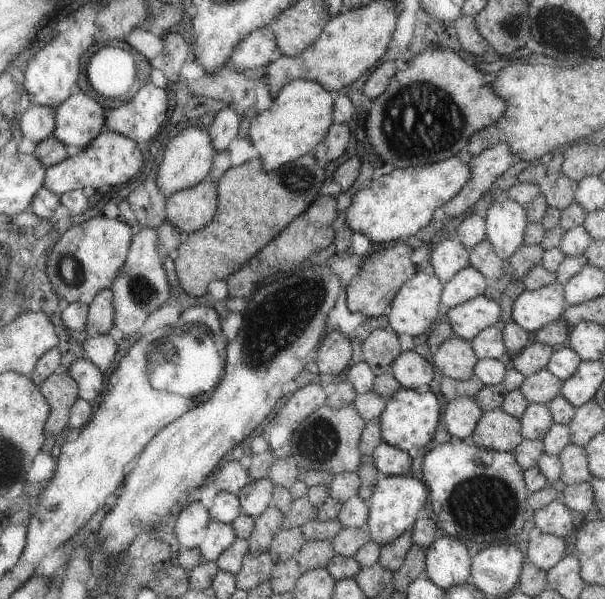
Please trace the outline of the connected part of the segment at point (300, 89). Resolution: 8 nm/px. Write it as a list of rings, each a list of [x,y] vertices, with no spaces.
[[[293,79],[280,88],[271,98],[270,105],[250,118],[248,137],[259,155],[262,169],[270,173],[281,168],[313,149],[324,139],[327,129],[333,122],[331,109],[333,100],[330,92],[322,85],[305,79]]]

